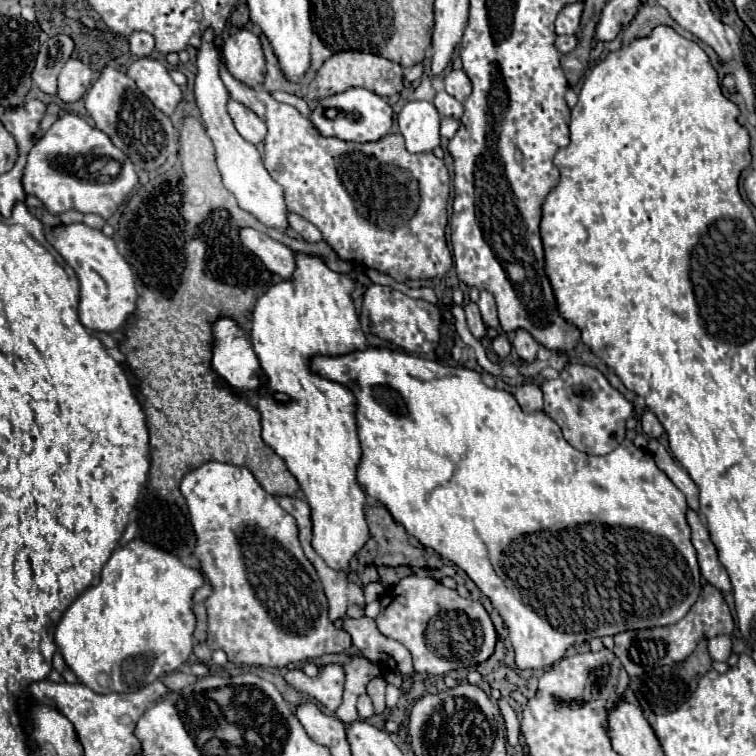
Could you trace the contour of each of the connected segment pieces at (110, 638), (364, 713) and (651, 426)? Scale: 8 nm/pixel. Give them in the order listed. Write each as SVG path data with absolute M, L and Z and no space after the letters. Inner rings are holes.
M135 539L135 541L129 541L125 547L119 547L115 549L115 553L111 555L111 559L107 561L107 565L103 567L101 571L101 581L99 585L95 587L89 587L81 597L77 597L71 607L65 611L65 615L61 617L57 629L55 629L55 645L59 647L67 667L77 675L79 683L87 685L91 691L99 693L99 695L107 695L107 693L133 693L133 691L139 691L141 687L145 687L147 683L153 683L155 679L163 677L165 673L171 673L175 671L181 663L187 661L187 657L191 655L191 647L193 647L193 629L195 629L195 617L193 617L193 611L191 611L191 597L195 593L197 587L203 585L203 575L201 571L197 569L191 569L191 567L185 567L175 555L171 553L165 553L141 539Z
M363 693L357 701L357 711L359 711L359 717L361 719L369 719L373 715L373 701L367 693Z
M649 409L643 411L643 415L641 415L641 427L643 427L643 433L651 439L659 439L663 435L663 425L655 417L655 413L651 413Z

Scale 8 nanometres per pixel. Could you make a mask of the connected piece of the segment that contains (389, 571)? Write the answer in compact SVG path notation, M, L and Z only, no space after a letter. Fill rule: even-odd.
M377 567L379 571L379 577L381 577L381 583L385 587L393 587L397 585L403 577L411 575L411 569L409 567Z

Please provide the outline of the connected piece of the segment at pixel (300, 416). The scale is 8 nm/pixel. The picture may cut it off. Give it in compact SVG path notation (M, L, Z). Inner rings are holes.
M293 251L295 255L295 271L289 279L283 279L275 285L271 285L267 289L267 293L263 297L257 299L255 303L255 309L253 309L253 319L251 319L251 341L253 341L253 349L259 357L259 363L263 367L263 373L267 377L267 385L261 393L261 399L259 399L259 413L261 413L261 425L263 425L263 441L285 461L287 469L293 473L293 477L297 479L299 483L299 489L303 491L303 497L305 501L309 503L311 507L311 521L313 521L313 549L321 555L321 559L331 567L331 569L337 569L337 571L347 571L349 569L349 563L351 559L365 547L365 543L369 541L369 529L367 529L367 521L365 521L365 515L363 515L363 505L365 505L365 493L361 491L357 479L355 479L355 467L361 459L361 447L359 447L359 439L357 439L357 427L355 427L355 397L353 393L343 387L341 383L335 383L335 381L329 381L329 379L323 379L319 375L313 375L309 371L309 361L313 355L343 355L343 353L351 353L351 351L357 351L357 349L365 349L367 347L367 341L365 341L365 335L361 331L361 325L359 325L359 317L357 317L357 311L355 311L355 305L353 305L353 299L351 299L351 293L355 291L355 285L357 285L357 279L349 277L349 275L335 273L331 271L325 261L313 253L299 253L299 251ZM275 391L283 391L291 397L289 403L277 403L271 393Z

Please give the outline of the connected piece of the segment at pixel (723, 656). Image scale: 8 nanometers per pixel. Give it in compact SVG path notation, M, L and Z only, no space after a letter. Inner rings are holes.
M719 635L709 639L709 655L713 663L717 661L727 661L731 655L731 637L729 635Z

